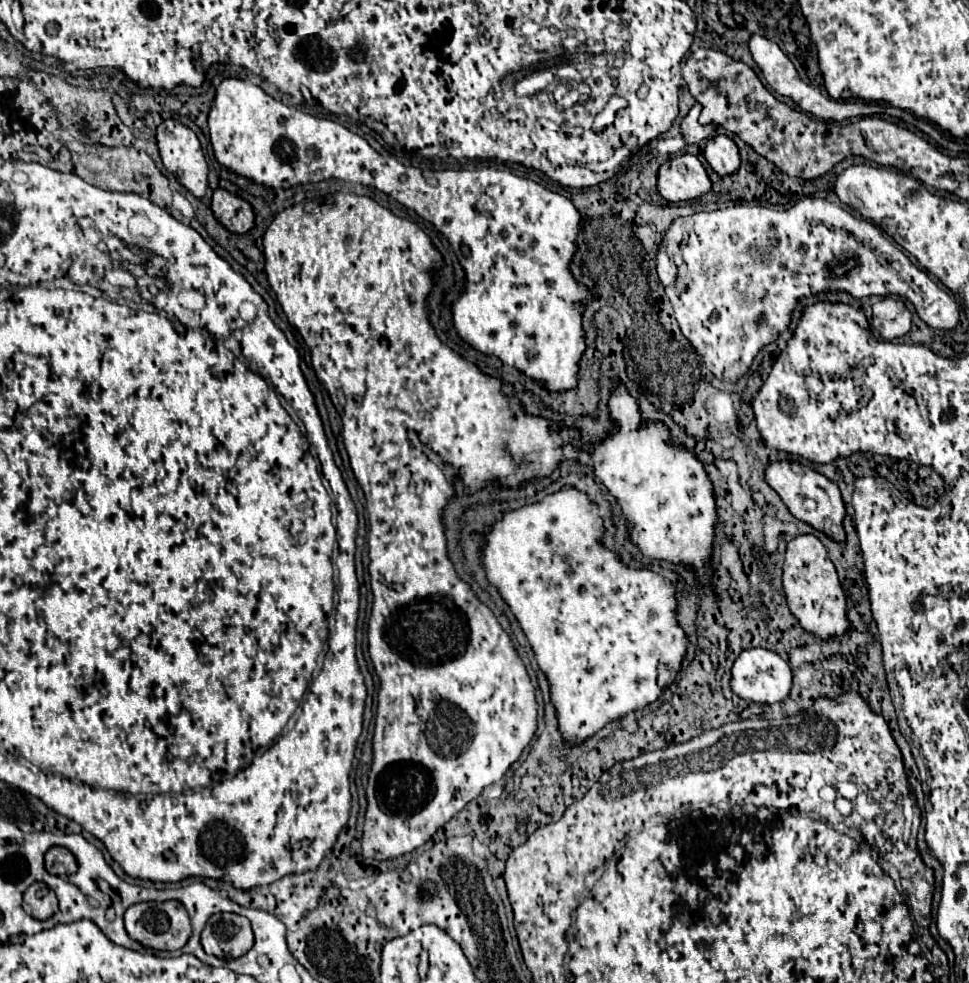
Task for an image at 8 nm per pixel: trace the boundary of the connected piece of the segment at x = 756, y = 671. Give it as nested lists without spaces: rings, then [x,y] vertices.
[[[747,649],[739,655],[739,659],[733,665],[733,679],[731,679],[731,689],[747,699],[747,701],[755,701],[755,703],[777,703],[783,701],[789,695],[791,689],[791,667],[773,651],[769,649]]]

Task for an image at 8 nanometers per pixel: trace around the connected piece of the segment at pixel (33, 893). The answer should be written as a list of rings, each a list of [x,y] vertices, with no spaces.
[[[37,881],[25,891],[23,909],[25,909],[27,915],[31,915],[39,921],[45,921],[59,909],[59,905],[57,905],[55,893],[45,883]]]

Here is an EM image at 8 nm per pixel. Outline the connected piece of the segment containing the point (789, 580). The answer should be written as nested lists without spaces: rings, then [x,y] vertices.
[[[801,535],[789,541],[783,563],[783,591],[789,609],[797,617],[799,625],[821,641],[841,637],[851,629],[851,623],[847,619],[847,595],[827,555],[827,549],[817,537]]]

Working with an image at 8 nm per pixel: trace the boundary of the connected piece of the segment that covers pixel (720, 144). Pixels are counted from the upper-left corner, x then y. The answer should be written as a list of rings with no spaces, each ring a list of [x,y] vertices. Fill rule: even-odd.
[[[715,135],[709,139],[705,147],[705,159],[713,167],[715,173],[723,175],[733,175],[739,171],[741,165],[741,155],[735,145],[735,141],[727,135]]]

